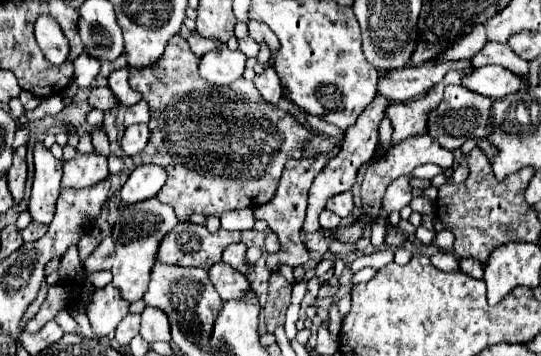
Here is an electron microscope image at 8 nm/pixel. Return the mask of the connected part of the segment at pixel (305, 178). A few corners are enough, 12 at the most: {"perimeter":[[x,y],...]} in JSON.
{"perimeter":[[325,154],[289,160],[271,202],[255,208],[279,236],[269,272],[309,260],[299,238]]}

